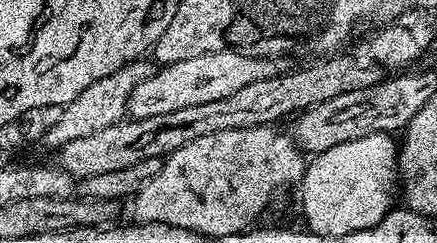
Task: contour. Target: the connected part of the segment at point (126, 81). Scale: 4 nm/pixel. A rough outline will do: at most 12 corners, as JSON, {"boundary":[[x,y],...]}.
{"boundary":[[135,60],[88,84],[57,111],[44,142],[54,152],[127,117],[138,84],[155,74]]}

